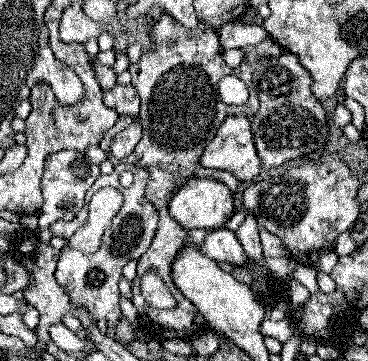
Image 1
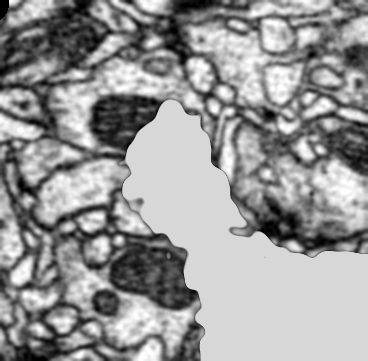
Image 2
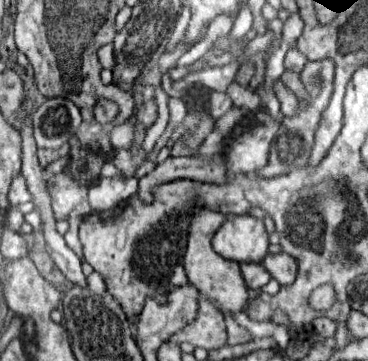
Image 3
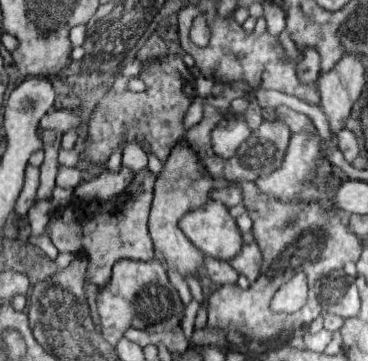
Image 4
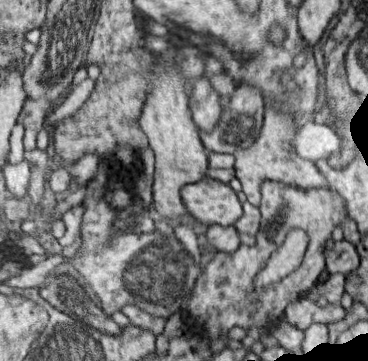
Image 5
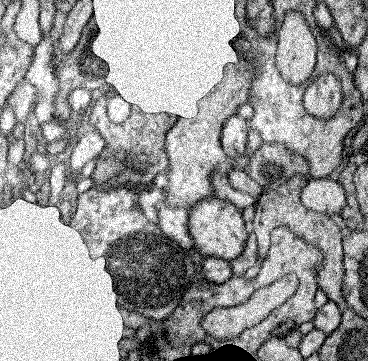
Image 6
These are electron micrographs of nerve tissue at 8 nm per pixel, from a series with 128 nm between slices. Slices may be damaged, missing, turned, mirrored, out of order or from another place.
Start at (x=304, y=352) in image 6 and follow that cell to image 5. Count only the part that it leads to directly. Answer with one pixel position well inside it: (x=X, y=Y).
(x=333, y=288)

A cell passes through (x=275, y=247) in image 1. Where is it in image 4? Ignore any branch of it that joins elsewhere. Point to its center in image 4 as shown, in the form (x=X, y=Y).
(x=248, y=263)

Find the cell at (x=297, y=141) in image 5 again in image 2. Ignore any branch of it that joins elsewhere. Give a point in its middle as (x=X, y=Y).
(x=150, y=354)

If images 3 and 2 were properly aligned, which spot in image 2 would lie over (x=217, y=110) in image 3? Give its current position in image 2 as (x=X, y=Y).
(x=268, y=201)

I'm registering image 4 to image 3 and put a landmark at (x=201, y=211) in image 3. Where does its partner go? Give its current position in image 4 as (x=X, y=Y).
(x=169, y=193)

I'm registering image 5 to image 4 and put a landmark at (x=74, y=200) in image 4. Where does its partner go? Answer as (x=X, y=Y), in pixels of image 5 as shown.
(x=67, y=193)

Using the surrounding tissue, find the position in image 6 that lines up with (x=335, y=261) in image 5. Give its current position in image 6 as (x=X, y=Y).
(x=315, y=313)

